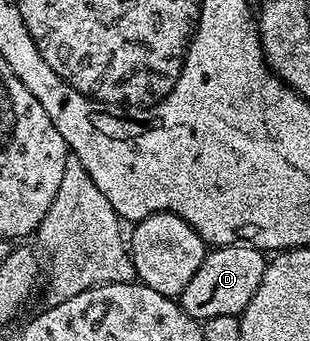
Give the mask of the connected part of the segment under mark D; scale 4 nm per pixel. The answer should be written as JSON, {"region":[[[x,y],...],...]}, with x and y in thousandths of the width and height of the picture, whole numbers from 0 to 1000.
{"region":[[[781,710],[684,724],[648,780],[635,780],[635,804],[623,804],[597,850],[571,871],[577,900],[645,944],[703,927],[771,927],[829,850],[842,804],[855,804],[865,765],[855,751],[848,762],[848,751],[839,730]]]}

